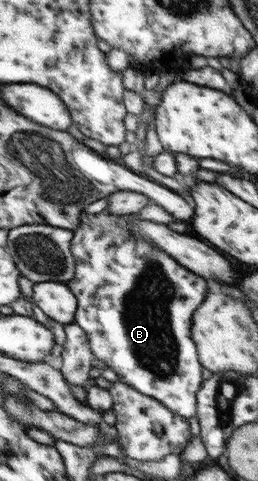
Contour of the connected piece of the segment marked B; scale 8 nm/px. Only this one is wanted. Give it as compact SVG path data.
M103 211L97 215L88 215L85 212L81 219L81 226L79 229L74 229L75 236L71 249L76 259L75 278L66 284L73 290L73 293L76 294L79 301L76 323L88 333L95 357L104 361L108 367L114 370L119 380L140 390L141 393L149 394L151 397L157 398L177 415L189 419L189 417L198 415L198 392L204 384L204 365L201 363L197 345L195 345L195 341L193 341L192 327L196 311L200 309L204 301L208 299L208 291L210 290L211 282L209 281L209 283L207 283L203 277L193 274L192 270L186 269L181 265L181 262L178 262L160 247L153 246L153 243L142 242L141 239L133 237L133 235L129 233L129 226L135 224L135 222L139 222L139 218L135 214L119 217L114 214L107 215Z

